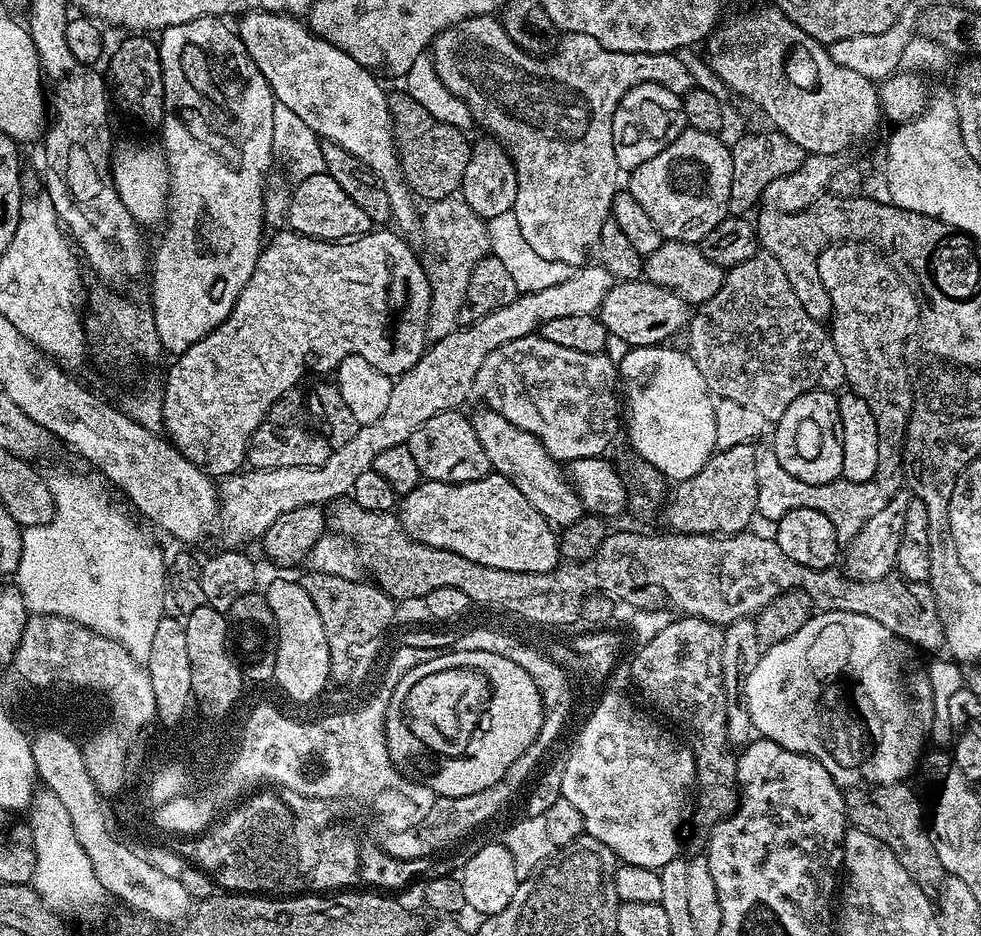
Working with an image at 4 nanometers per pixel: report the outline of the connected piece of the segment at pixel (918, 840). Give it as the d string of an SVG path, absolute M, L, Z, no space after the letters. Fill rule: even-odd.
M901 782L849 787L844 792L844 815L848 817L851 827L874 834L878 842L890 849L894 858L902 862L902 870L910 874L912 881L925 890L932 890L932 887L935 889L945 879L946 873L942 862L938 862L938 854L926 827L925 809L924 812L920 809L915 794L908 786L907 783Z

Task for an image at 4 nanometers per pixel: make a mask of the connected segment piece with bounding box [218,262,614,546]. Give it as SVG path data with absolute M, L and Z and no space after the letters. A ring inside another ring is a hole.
M599 262L589 263L587 266L580 266L573 271L572 277L566 282L558 282L558 286L550 286L546 290L534 290L533 292L522 292L516 295L510 306L502 306L502 310L494 310L494 314L486 314L486 318L476 320L472 324L461 327L459 330L446 334L446 338L435 341L420 357L420 361L410 369L395 377L394 386L390 395L390 403L382 417L369 425L361 425L346 442L346 446L333 448L330 458L322 462L322 466L286 466L285 468L252 468L241 470L227 478L221 479L218 484L218 499L220 502L219 523L224 524L224 536L229 540L229 545L240 546L243 540L252 540L263 537L266 530L270 530L271 524L281 514L287 514L289 510L298 510L298 506L310 506L318 504L321 506L331 505L332 501L347 497L351 493L354 481L362 474L372 471L374 458L382 454L382 450L390 450L390 446L407 444L408 440L426 422L426 418L434 418L434 414L451 412L461 407L460 403L474 392L476 382L476 371L486 362L486 358L498 346L506 342L514 342L518 338L539 333L540 328L553 318L571 318L573 314L586 314L591 316L599 313L606 294L610 294L613 286L612 275L603 268Z

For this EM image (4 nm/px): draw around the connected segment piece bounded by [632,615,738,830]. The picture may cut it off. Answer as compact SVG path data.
M681 615L676 618L672 624L666 627L666 630L659 631L657 635L650 642L639 645L635 650L636 657L632 660L632 680L634 683L640 687L640 692L661 712L662 715L668 716L671 712L680 712L682 719L688 723L688 737L686 737L687 743L692 749L692 754L696 758L697 767L697 783L698 791L694 796L694 811L691 813L690 820L691 823L696 823L698 827L704 828L703 830L710 830L715 824L720 823L721 820L728 819L736 810L736 805L738 803L738 785L736 783L736 762L737 757L735 755L731 756L728 751L730 751L730 745L728 742L728 737L724 731L724 687L720 684L720 679L722 678L722 638L724 637L724 628L718 627L715 624L710 623L710 621L703 620L700 617L694 617L690 615Z

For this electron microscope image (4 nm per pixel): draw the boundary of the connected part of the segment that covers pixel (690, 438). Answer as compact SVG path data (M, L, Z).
M672 346L636 347L627 349L618 362L618 376L622 381L622 392L626 397L626 432L632 439L632 448L639 459L654 466L669 481L679 482L694 478L706 466L706 462L717 451L714 434L714 397L708 391L698 366L683 349L674 350Z

